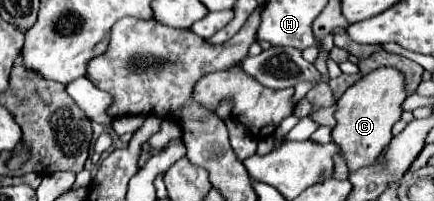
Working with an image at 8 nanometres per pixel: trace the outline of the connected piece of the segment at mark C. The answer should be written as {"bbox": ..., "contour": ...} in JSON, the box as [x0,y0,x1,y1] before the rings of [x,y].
{"bbox":[332,67,404,171],"contour":[[[378,67],[366,73],[352,87],[348,87],[344,95],[336,101],[336,127],[332,129],[332,139],[342,147],[342,155],[350,171],[356,171],[364,165],[372,165],[378,155],[388,147],[392,139],[392,125],[402,115],[404,99],[404,73],[394,67]]]}

